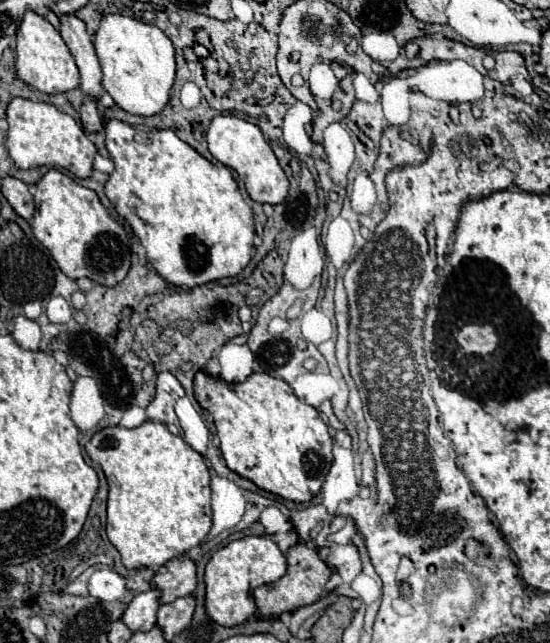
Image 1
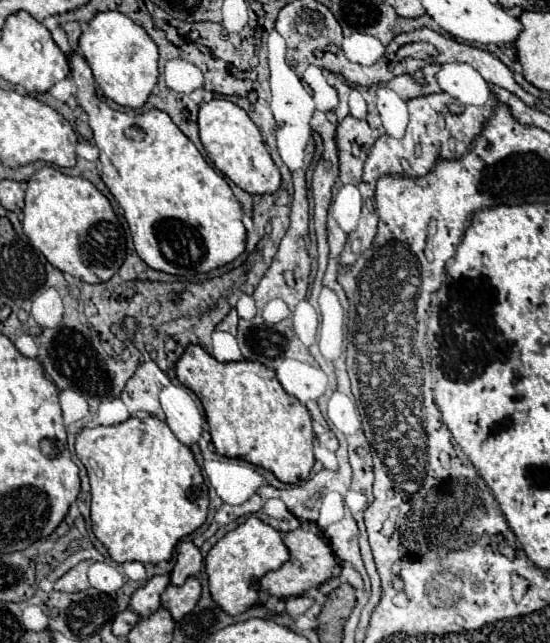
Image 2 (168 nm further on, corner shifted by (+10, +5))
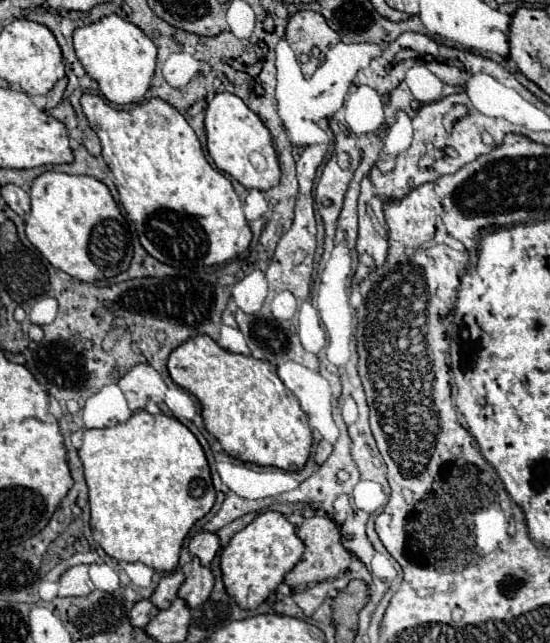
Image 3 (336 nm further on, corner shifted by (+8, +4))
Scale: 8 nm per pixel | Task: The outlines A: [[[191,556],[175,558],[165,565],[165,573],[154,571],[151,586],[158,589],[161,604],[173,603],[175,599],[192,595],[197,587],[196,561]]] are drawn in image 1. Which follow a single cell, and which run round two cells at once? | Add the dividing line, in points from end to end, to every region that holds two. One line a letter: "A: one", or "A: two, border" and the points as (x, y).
A: one

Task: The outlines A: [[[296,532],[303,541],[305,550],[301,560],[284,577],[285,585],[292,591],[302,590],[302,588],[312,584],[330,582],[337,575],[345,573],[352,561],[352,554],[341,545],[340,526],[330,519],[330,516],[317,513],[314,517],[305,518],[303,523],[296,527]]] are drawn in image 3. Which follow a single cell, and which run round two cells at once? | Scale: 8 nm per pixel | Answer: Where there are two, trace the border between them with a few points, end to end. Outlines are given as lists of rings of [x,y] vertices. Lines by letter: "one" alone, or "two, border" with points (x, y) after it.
A: one

